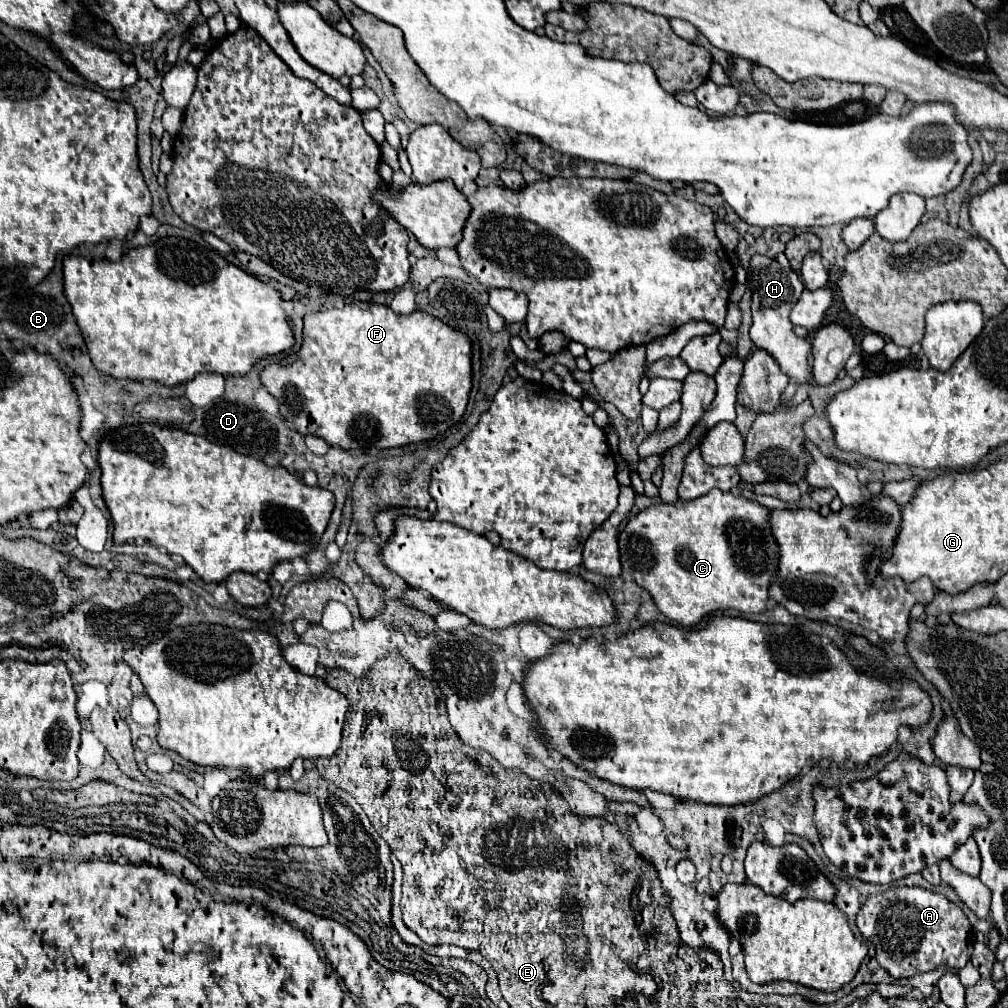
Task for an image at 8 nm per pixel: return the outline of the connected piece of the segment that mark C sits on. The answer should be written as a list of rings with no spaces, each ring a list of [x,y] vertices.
[[[711,489],[711,493],[693,501],[649,507],[631,517],[627,527],[619,533],[623,571],[631,573],[633,579],[653,595],[653,601],[665,617],[685,627],[697,625],[713,611],[735,609],[743,613],[763,613],[767,609],[769,587],[775,581],[775,569],[779,569],[779,547],[775,547],[769,513],[771,509],[721,489]]]

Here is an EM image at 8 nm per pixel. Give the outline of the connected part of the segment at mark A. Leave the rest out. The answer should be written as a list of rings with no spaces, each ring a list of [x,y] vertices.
[[[891,887],[883,893],[871,895],[863,903],[863,907],[857,915],[857,927],[863,933],[863,937],[875,945],[875,949],[877,949],[875,957],[877,957],[879,965],[885,967],[889,971],[889,975],[895,979],[913,977],[917,973],[931,971],[941,965],[961,969],[969,963],[971,945],[975,943],[973,927],[971,927],[967,915],[961,911],[961,907],[951,903],[945,895],[927,891],[923,887]]]

